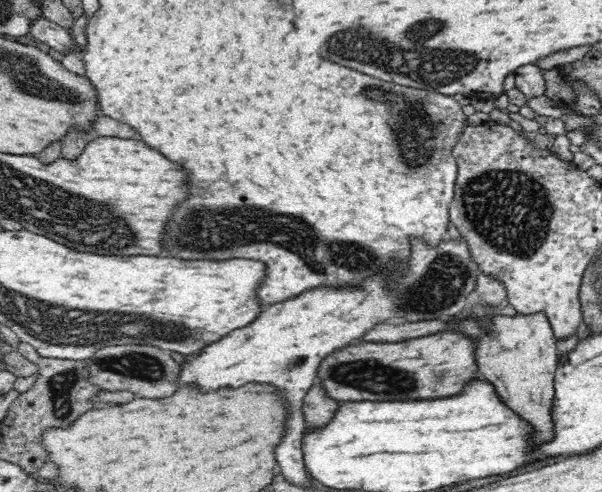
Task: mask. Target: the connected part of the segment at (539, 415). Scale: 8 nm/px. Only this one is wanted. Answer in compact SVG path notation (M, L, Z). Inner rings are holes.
M541 311L524 315L516 313L513 316L503 315L500 312L491 314L488 323L483 323L473 316L448 317L444 321L422 321L422 323L404 323L404 325L376 325L362 337L365 341L378 343L398 343L410 337L426 337L430 334L444 333L446 330L468 335L476 347L476 365L478 377L488 379L496 391L504 397L504 403L516 411L522 419L530 421L536 429L534 441L548 441L554 437L552 425L552 395L554 395L554 373L558 363L559 351L548 316Z

